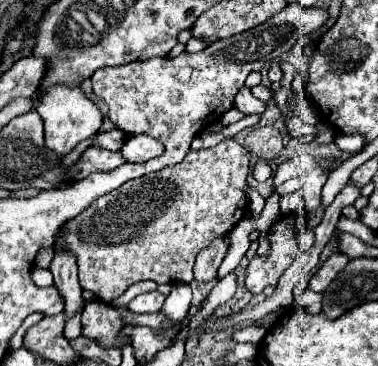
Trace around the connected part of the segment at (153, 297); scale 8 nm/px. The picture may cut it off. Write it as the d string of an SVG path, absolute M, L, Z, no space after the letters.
M158 290L138 294L134 300L128 302L128 310L130 312L158 312L162 308L164 300L166 300L166 296L160 294Z

